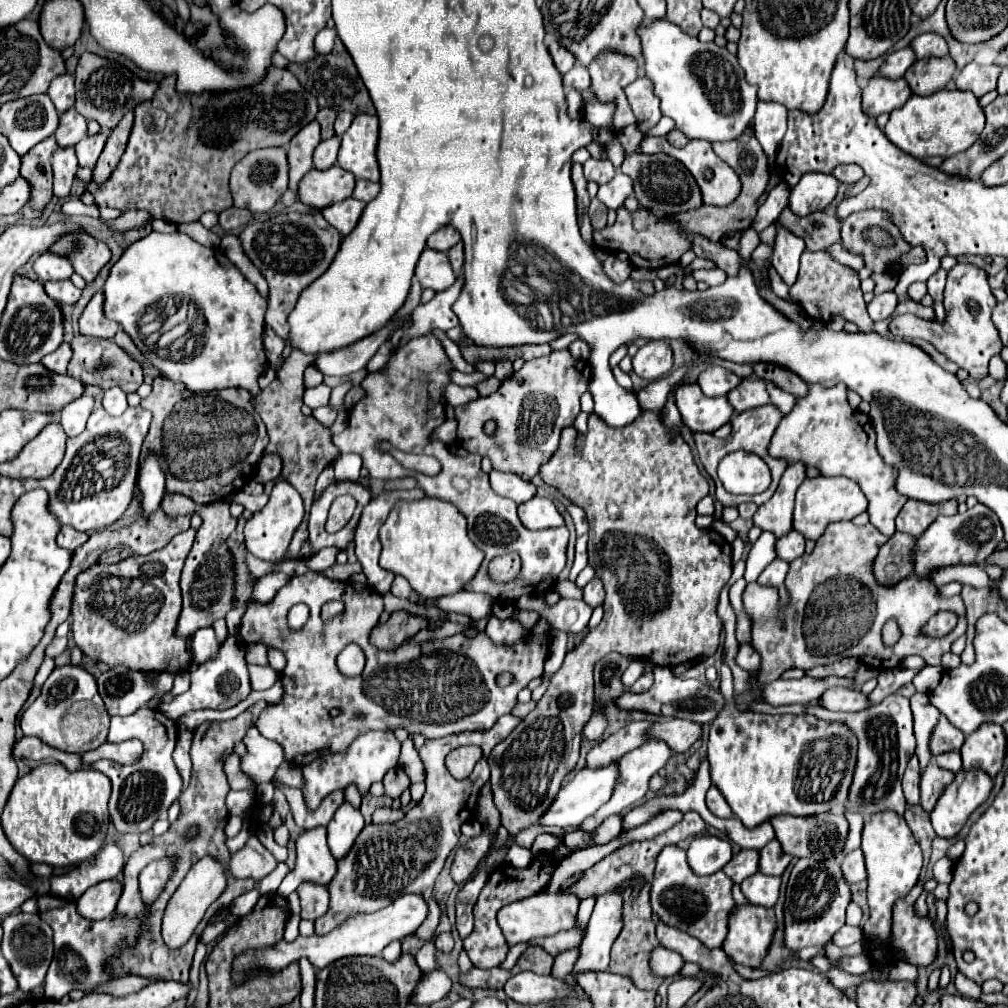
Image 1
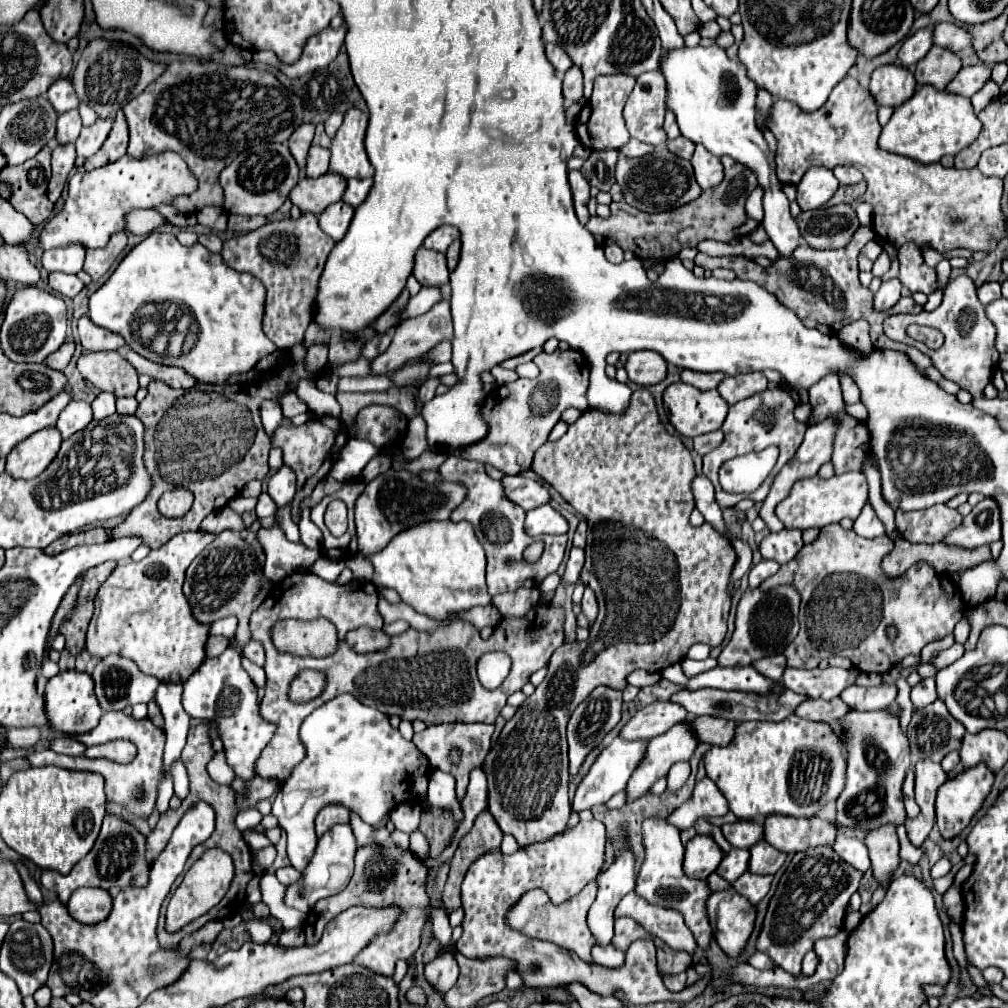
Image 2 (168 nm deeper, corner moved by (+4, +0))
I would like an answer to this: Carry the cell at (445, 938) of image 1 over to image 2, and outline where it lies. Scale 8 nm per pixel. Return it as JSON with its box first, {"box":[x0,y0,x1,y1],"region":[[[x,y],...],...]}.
{"box":[425,953,459,995],"region":[[[451,953],[437,957],[435,961],[425,965],[425,979],[433,985],[435,991],[439,991],[443,995],[455,985],[457,975],[459,975],[459,967]]]}

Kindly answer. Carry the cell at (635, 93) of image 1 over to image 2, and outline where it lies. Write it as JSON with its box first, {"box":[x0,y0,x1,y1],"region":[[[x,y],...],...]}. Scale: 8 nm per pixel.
{"box":[625,71,667,145],"region":[[[647,71],[637,77],[637,85],[625,105],[625,125],[633,139],[647,145],[667,143],[663,119],[667,109],[667,87],[661,71]]]}

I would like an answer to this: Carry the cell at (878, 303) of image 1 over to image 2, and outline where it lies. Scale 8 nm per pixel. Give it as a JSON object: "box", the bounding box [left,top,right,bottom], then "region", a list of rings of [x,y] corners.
{"box":[875,279,903,311],"region":[[[899,279],[885,281],[881,285],[881,289],[875,293],[875,309],[885,311],[885,309],[893,307],[899,301],[899,297],[901,297],[901,289],[903,289],[903,285],[901,285]]]}

